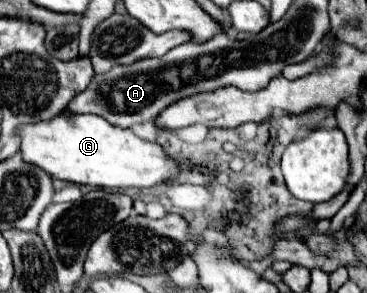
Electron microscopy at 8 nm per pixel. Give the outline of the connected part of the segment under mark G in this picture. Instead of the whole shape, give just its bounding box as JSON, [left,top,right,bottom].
[17,111,179,187]

